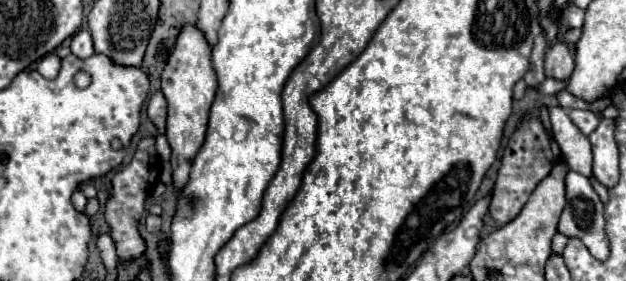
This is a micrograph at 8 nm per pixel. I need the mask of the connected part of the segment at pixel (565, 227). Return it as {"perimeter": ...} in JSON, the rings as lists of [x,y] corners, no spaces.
{"perimeter":[[[568,172],[566,176],[566,208],[560,216],[558,230],[568,236],[568,238],[578,238],[582,244],[590,250],[590,254],[598,260],[606,260],[610,256],[610,240],[606,236],[606,220],[604,220],[604,204],[600,202],[596,190],[590,184],[590,178],[578,174],[578,172]]]}

